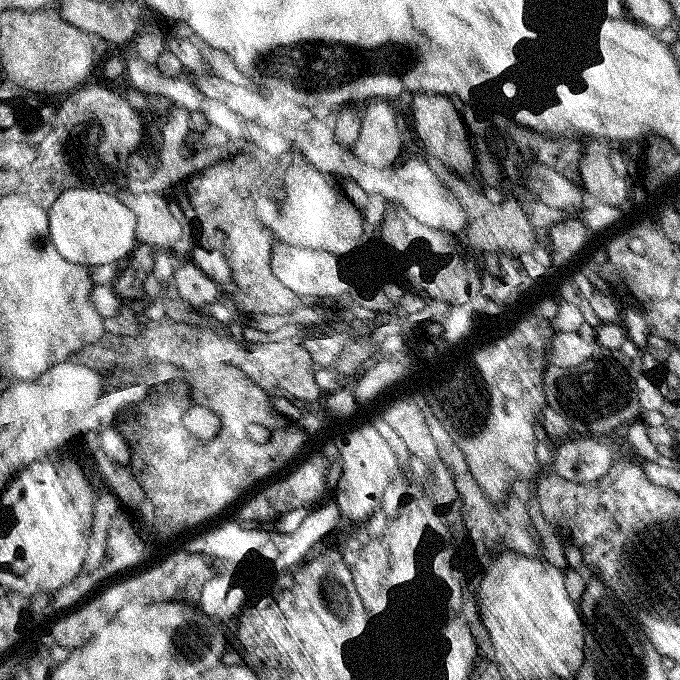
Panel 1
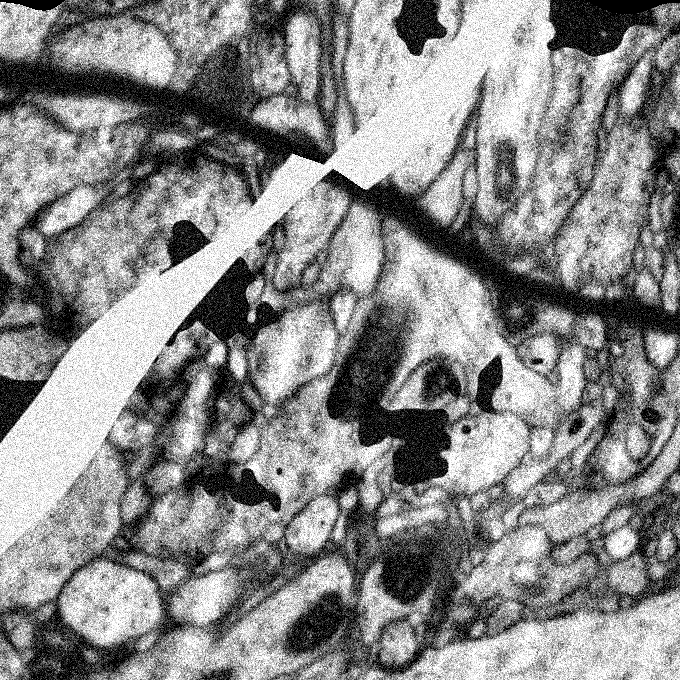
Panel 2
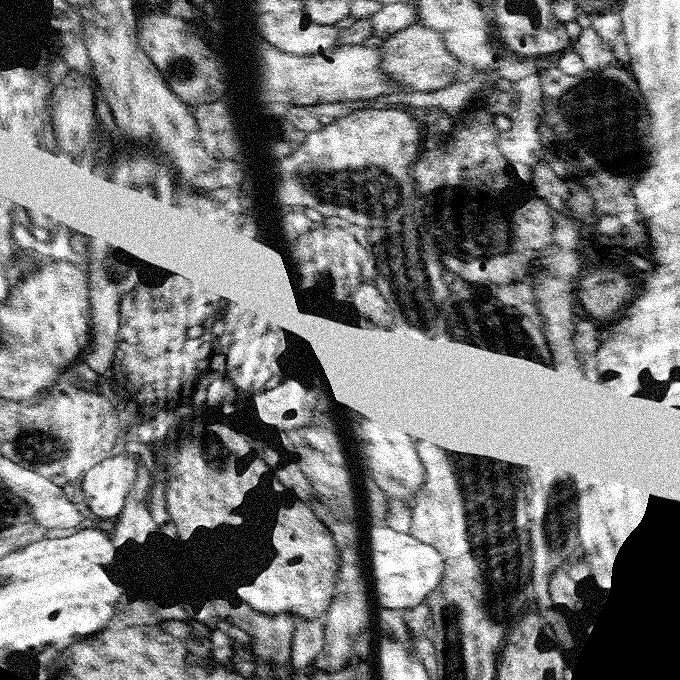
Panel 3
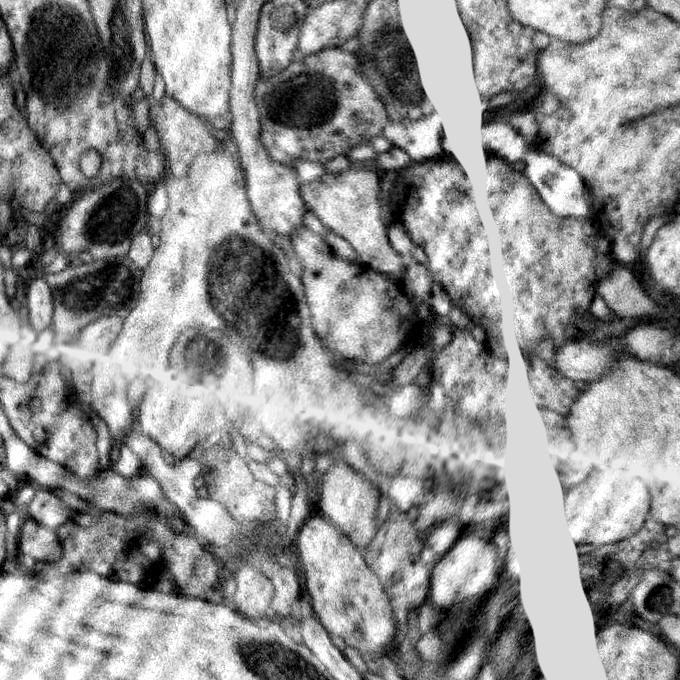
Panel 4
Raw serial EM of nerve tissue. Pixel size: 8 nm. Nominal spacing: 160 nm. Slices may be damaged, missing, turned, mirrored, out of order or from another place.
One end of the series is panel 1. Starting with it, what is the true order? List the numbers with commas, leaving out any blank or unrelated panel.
1, 4, 2, 3

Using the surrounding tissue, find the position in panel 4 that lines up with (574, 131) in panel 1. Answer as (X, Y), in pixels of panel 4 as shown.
(72, 600)

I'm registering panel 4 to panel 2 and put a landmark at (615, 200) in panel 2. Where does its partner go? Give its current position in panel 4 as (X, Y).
(3, 128)

